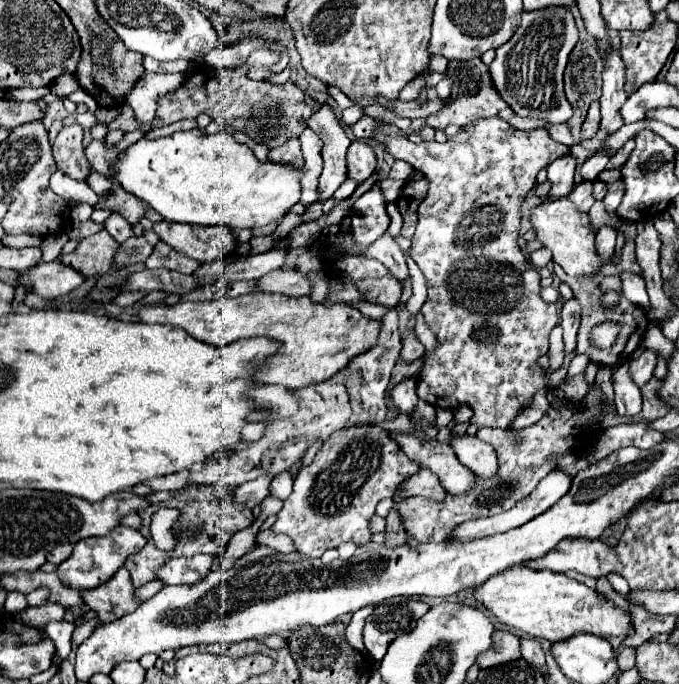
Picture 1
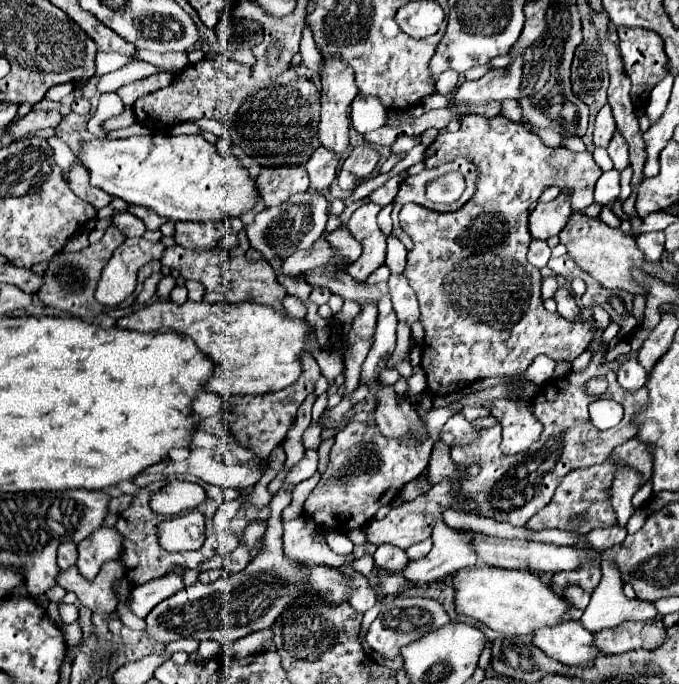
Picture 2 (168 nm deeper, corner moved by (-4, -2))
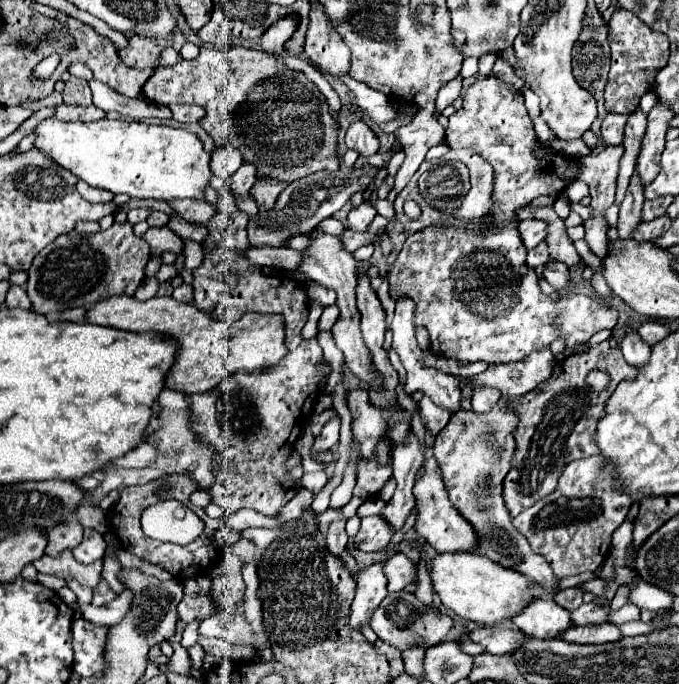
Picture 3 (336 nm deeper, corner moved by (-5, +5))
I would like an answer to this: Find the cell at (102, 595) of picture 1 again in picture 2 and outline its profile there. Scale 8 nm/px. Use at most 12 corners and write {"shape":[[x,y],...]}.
{"shape":[[118,560],[106,562],[94,580],[76,566],[60,572],[56,584],[74,592],[92,612],[114,612],[112,590],[124,574]]}

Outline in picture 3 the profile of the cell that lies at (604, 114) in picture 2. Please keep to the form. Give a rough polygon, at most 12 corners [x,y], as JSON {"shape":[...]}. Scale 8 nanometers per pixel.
{"shape":[[607,113],[601,139],[607,145],[623,143],[627,115]]}

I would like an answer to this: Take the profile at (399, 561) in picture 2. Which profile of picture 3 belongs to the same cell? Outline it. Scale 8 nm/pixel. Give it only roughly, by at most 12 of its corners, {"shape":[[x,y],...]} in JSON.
{"shape":[[385,561],[357,573],[351,625],[359,629],[387,597]]}

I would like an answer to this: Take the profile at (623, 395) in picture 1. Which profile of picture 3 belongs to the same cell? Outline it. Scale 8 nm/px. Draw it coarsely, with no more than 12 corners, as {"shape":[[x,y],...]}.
{"shape":[[637,333],[621,341],[623,357],[641,369],[651,357],[651,347]]}

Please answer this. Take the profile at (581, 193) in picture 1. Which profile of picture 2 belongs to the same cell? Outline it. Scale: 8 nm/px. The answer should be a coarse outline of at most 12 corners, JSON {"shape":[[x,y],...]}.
{"shape":[[466,114],[472,200],[404,206],[432,396],[574,360],[596,332],[544,310],[526,260],[546,188],[602,176],[520,122]]}

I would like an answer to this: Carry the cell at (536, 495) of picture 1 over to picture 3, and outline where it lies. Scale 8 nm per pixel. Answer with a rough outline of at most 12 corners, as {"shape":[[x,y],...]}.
{"shape":[[403,553],[385,563],[389,593],[417,579],[417,565]]}

